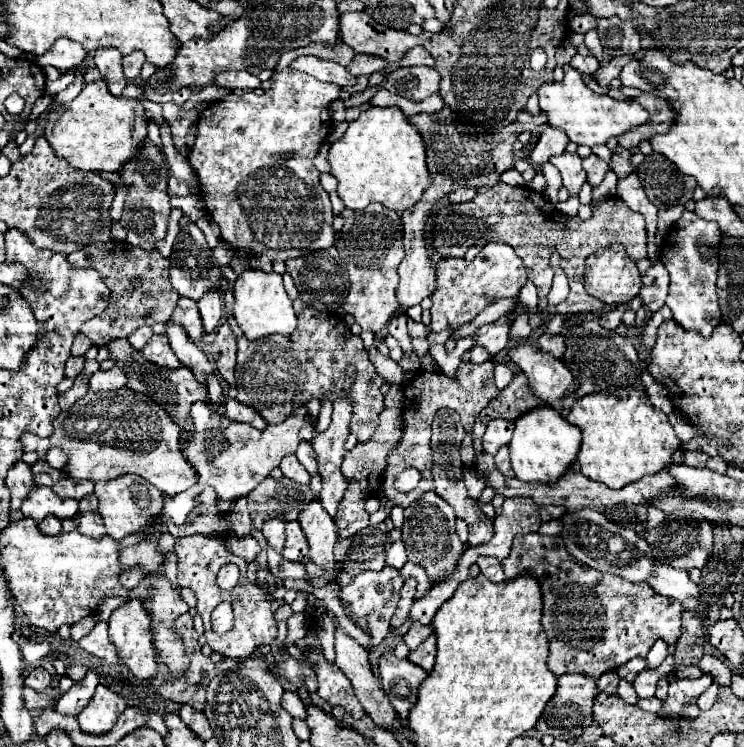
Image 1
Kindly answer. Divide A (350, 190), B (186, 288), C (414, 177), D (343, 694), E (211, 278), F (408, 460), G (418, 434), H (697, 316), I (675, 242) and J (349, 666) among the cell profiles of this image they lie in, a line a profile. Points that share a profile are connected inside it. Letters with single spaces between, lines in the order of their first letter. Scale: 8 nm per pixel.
A C
B E
D
F G
H I
J

